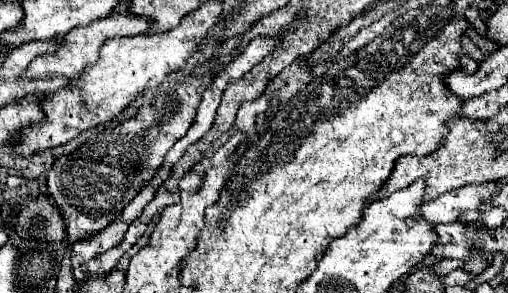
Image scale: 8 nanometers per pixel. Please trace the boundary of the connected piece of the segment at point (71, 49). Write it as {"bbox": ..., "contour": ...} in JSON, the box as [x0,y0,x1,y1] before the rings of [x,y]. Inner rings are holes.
{"bbox":[21,16,147,80],"contour":[[[107,16],[107,18],[101,18],[91,22],[91,24],[83,27],[77,27],[69,31],[63,37],[63,43],[55,52],[51,54],[43,54],[43,56],[37,56],[27,72],[23,72],[21,78],[25,80],[41,80],[41,78],[47,78],[47,76],[65,76],[65,78],[75,78],[77,74],[81,74],[87,66],[95,64],[97,58],[99,58],[99,48],[101,44],[107,40],[107,38],[115,37],[127,37],[137,36],[137,34],[143,34],[147,32],[147,20],[139,18],[139,16]]]}

